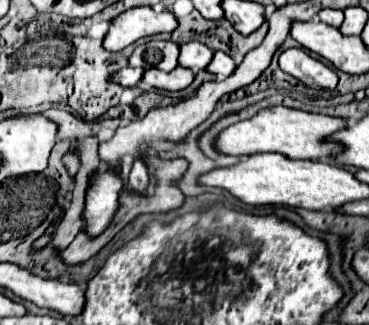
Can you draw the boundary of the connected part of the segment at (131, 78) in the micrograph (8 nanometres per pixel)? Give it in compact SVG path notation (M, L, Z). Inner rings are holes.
M121 68L119 72L113 74L113 82L119 84L119 86L133 86L141 80L143 76L143 70L135 70L135 68Z

